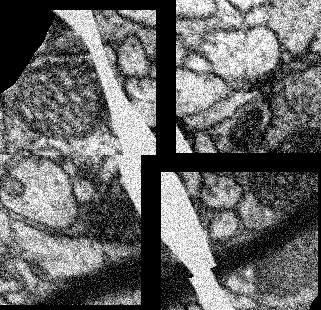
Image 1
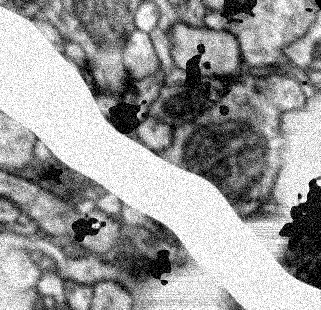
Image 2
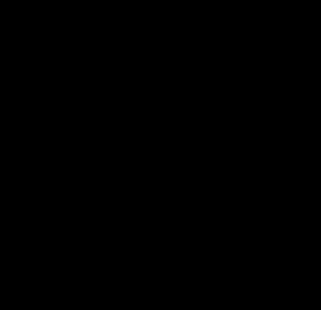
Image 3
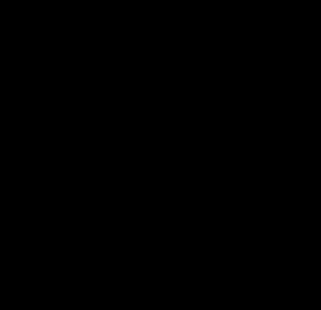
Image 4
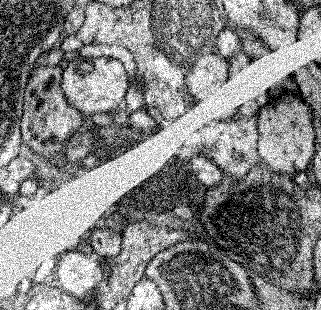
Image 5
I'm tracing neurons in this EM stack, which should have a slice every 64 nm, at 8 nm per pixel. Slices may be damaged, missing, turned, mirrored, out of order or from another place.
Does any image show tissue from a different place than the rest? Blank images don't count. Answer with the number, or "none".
none

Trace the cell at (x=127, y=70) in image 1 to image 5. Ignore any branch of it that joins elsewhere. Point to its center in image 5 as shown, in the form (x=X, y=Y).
(x=229, y=42)

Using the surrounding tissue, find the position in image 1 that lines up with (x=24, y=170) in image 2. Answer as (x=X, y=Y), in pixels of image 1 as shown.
(x=75, y=226)

